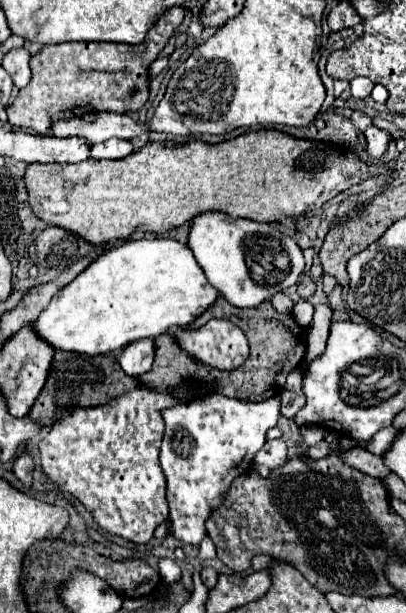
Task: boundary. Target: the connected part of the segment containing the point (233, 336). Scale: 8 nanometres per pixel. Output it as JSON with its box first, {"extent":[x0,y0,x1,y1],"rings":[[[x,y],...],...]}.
{"extent":[166,319,248,371],"rings":[[[210,319],[206,325],[202,325],[198,329],[192,329],[190,325],[170,327],[166,333],[172,335],[178,341],[178,345],[182,347],[182,351],[186,351],[190,357],[194,357],[200,363],[210,365],[218,371],[234,371],[248,359],[246,335],[232,321],[226,321],[226,319]]]}

